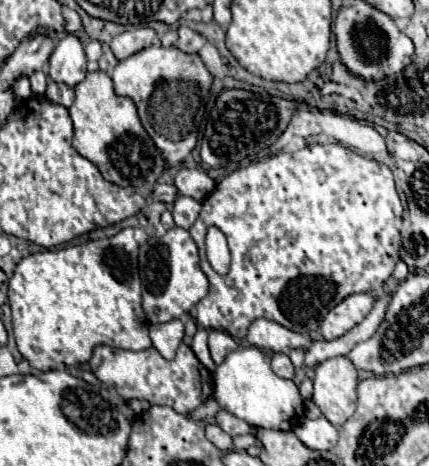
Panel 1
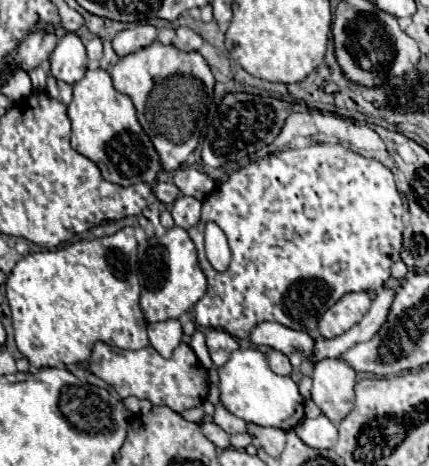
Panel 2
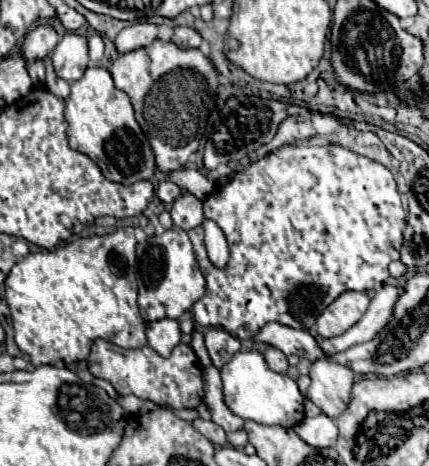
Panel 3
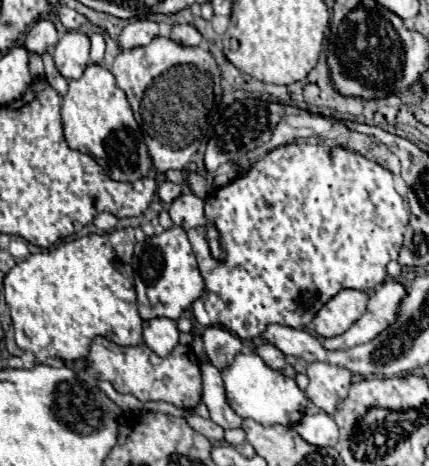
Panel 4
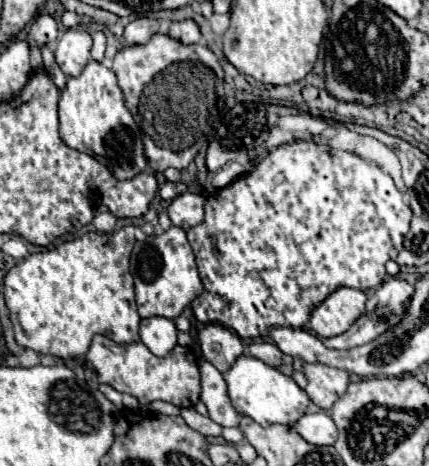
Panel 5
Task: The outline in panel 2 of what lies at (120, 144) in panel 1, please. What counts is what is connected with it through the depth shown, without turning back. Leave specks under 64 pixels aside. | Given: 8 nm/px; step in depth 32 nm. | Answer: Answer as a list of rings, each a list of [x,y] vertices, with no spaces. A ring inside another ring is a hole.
[[[88,70],[86,76],[76,82],[72,86],[74,90],[74,98],[72,102],[68,104],[68,118],[72,122],[72,148],[76,152],[80,152],[82,156],[90,158],[102,172],[102,176],[108,180],[108,182],[114,182],[114,184],[120,184],[120,186],[134,186],[134,184],[154,184],[154,180],[158,178],[158,174],[162,172],[162,164],[160,164],[160,156],[156,152],[156,148],[152,146],[148,134],[142,130],[138,118],[136,118],[136,108],[132,104],[132,100],[120,92],[114,90],[112,86],[112,78],[106,70]]]

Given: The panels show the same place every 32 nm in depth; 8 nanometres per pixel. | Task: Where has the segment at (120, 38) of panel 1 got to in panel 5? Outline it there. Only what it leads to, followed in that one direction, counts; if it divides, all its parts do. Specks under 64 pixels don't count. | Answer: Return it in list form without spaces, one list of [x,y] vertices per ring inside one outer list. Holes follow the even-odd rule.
[[[136,18],[132,20],[122,34],[124,46],[132,46],[132,44],[146,44],[156,32],[158,32],[160,22],[158,20],[150,20],[150,18]]]

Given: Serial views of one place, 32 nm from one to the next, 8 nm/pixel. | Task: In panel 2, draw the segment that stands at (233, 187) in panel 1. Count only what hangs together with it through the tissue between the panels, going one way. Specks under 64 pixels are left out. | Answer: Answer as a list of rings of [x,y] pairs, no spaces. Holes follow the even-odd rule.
[[[312,144],[300,150],[286,150],[231,172],[204,200],[200,224],[188,230],[198,250],[200,268],[208,278],[208,292],[196,306],[196,324],[222,328],[238,340],[248,338],[254,324],[262,320],[314,332],[320,316],[344,294],[374,292],[390,278],[390,268],[400,260],[402,250],[402,214],[404,206],[390,168],[340,144]],[[206,222],[216,222],[228,238],[232,262],[226,272],[216,272],[206,260]]]

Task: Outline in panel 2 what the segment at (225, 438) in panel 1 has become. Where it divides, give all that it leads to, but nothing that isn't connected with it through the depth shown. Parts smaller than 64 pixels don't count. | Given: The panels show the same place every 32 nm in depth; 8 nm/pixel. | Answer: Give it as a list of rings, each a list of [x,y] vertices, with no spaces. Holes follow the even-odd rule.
[[[202,422],[202,432],[216,448],[220,448],[220,450],[230,448],[230,436],[220,426],[216,426],[214,422]]]

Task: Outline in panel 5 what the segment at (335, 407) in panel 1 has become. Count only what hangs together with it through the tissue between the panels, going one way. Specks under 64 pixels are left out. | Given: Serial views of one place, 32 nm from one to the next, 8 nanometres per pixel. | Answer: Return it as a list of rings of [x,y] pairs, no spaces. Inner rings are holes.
[[[304,364],[304,374],[308,378],[306,394],[322,410],[332,410],[332,404],[344,396],[350,384],[350,372],[332,368],[326,364]]]

